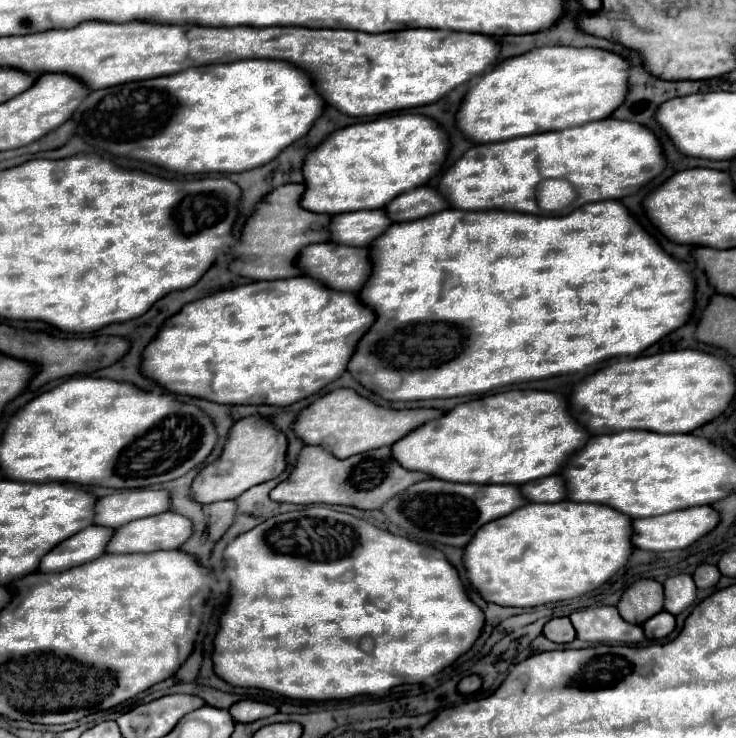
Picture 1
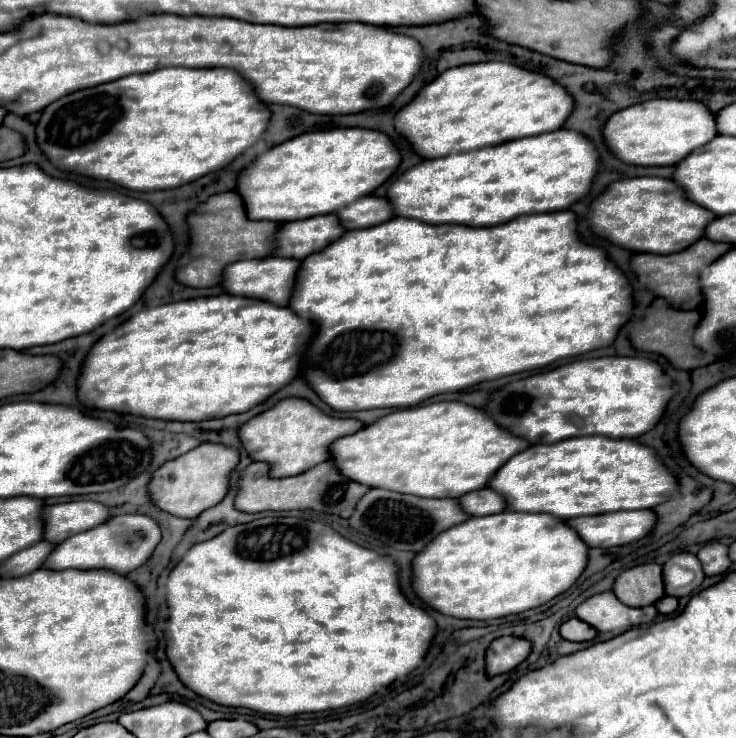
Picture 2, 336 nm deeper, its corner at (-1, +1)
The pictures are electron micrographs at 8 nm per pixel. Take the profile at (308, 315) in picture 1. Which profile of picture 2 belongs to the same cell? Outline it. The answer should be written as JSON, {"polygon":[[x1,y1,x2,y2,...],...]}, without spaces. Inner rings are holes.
{"polygon":[[216,295,158,305,132,315,92,345,80,375,76,395,84,407,132,413,164,421,206,421,244,413,298,375,298,353,312,335,312,325,292,309,260,299]]}

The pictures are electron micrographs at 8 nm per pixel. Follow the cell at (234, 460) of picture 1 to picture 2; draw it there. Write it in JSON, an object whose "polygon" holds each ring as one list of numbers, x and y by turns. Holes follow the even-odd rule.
{"polygon":[[202,443,182,457,164,463,152,473,152,479,148,483,150,499,162,511,184,519,196,519,202,511,224,499,228,491,228,473,238,465,238,461,240,459,234,449,214,443]]}

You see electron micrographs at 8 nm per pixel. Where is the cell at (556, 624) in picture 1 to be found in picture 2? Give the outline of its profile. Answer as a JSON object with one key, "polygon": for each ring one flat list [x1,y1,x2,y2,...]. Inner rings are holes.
{"polygon":[[574,617,574,619,568,619,566,623,562,623,560,635,564,639,568,639,568,641,582,643,582,641,592,641,598,635,598,631,592,629,588,623,584,623,584,621,580,621,580,619]]}

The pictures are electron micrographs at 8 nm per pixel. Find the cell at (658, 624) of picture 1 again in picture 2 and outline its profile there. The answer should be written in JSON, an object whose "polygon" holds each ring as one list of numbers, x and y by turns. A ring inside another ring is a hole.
{"polygon":[[670,595,662,597,662,599,656,603,656,609,658,609,660,613,672,613,672,611,676,611,676,607,678,607,678,599,676,599,676,597,670,597]]}

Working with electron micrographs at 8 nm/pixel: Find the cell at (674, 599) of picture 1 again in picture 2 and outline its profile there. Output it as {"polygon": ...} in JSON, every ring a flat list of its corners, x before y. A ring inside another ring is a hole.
{"polygon":[[688,551,674,553,674,555,668,559,666,565,668,565,668,567,670,567,670,565,678,565,678,567,688,569,688,571,694,573,694,579,692,579,688,585,684,585,684,587,672,587,672,585,670,585,670,579,668,579,668,581,666,581,666,595,674,595,674,597,690,595,694,589,700,587,700,583,702,583,704,577,706,577,704,571,702,571,702,565,700,565,700,561,698,561,698,557,696,557,694,553,688,553]]}

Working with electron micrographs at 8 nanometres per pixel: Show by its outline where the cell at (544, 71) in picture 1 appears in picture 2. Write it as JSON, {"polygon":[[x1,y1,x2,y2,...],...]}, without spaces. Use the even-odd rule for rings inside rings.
{"polygon":[[486,61,440,73,396,113,394,127,422,159,436,159,560,129,572,107,568,91,552,79,510,63]]}

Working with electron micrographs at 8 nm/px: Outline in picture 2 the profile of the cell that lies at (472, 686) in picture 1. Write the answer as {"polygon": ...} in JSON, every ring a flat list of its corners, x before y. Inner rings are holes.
{"polygon":[[500,637,492,641,486,653,488,675,498,675,520,665,532,651,532,643,520,637]]}

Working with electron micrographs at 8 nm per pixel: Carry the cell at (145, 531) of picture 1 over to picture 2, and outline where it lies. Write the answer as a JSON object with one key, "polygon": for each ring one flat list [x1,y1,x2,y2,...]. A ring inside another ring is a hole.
{"polygon":[[118,515,110,517,106,523,96,525,88,531,76,533,52,549,48,561,44,561,44,569,62,571,62,569,108,569,118,575,126,575,140,565,146,563,150,553,160,541,160,529,154,519,146,515]]}

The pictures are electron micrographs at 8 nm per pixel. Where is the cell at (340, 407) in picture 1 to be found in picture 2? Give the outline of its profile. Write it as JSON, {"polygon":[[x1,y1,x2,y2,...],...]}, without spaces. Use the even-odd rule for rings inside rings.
{"polygon":[[282,399,264,413,254,415,250,421,240,425,238,437,248,451,252,461,264,461,270,465,270,477,288,477,308,471,310,467,328,461,328,447,332,441,352,435,364,425,356,419,336,419,324,415,318,407,306,399]]}

